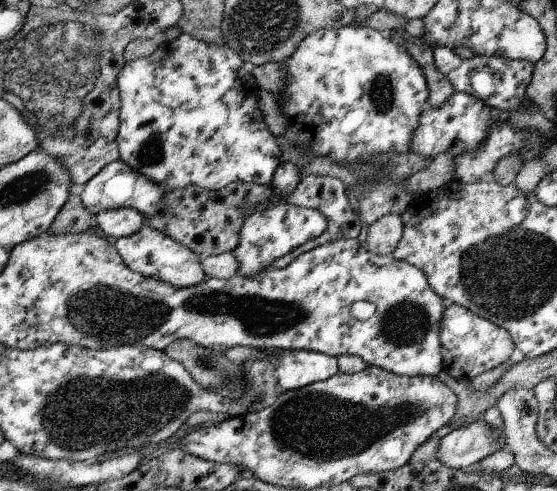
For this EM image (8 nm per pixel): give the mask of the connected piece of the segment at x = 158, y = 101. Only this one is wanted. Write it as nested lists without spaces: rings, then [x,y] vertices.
[[[181,33],[175,40],[166,41],[160,45],[148,58],[139,58],[129,62],[127,67],[119,72],[118,89],[122,102],[121,123],[118,127],[117,137],[119,153],[121,154],[120,160],[129,164],[139,174],[143,174],[145,178],[149,178],[151,182],[159,184],[161,188],[165,188],[167,191],[181,190],[191,185],[207,188],[207,190],[220,190],[236,181],[270,186],[273,183],[275,172],[283,164],[282,150],[278,145],[277,138],[267,127],[263,112],[259,108],[259,96],[261,96],[262,89],[252,72],[245,70],[245,63],[235,50],[230,50],[226,45],[207,44],[203,40],[196,40],[189,34]]]

